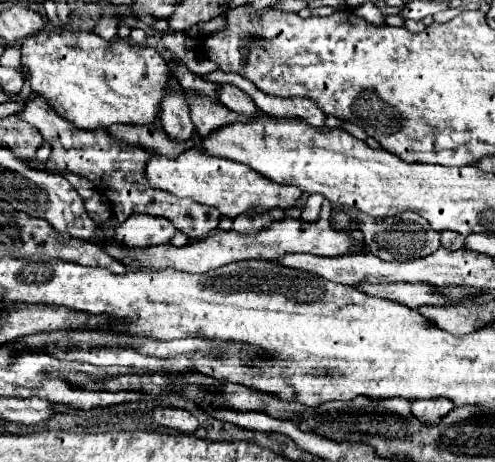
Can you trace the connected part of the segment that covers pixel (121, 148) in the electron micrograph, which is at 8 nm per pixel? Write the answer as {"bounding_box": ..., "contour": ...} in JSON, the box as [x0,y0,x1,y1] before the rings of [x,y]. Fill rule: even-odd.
{"bounding_box":[17,98,221,240],"contour":[[[41,98],[27,102],[25,110],[19,112],[17,116],[33,124],[41,132],[41,136],[51,144],[53,150],[47,160],[47,166],[57,168],[59,172],[67,170],[91,180],[97,192],[101,192],[113,204],[113,212],[119,222],[127,220],[131,214],[161,216],[175,222],[175,228],[183,232],[189,240],[201,240],[211,230],[217,228],[221,214],[215,208],[191,200],[181,200],[165,190],[151,188],[151,184],[145,180],[145,164],[149,162],[151,154],[141,146],[119,142],[111,138],[107,130],[81,130],[75,124],[69,124],[69,120],[65,120],[63,116],[57,116],[57,112],[53,112],[53,108],[49,108],[49,104],[45,104],[45,100]],[[79,138],[95,138],[95,140],[79,140]]]}

